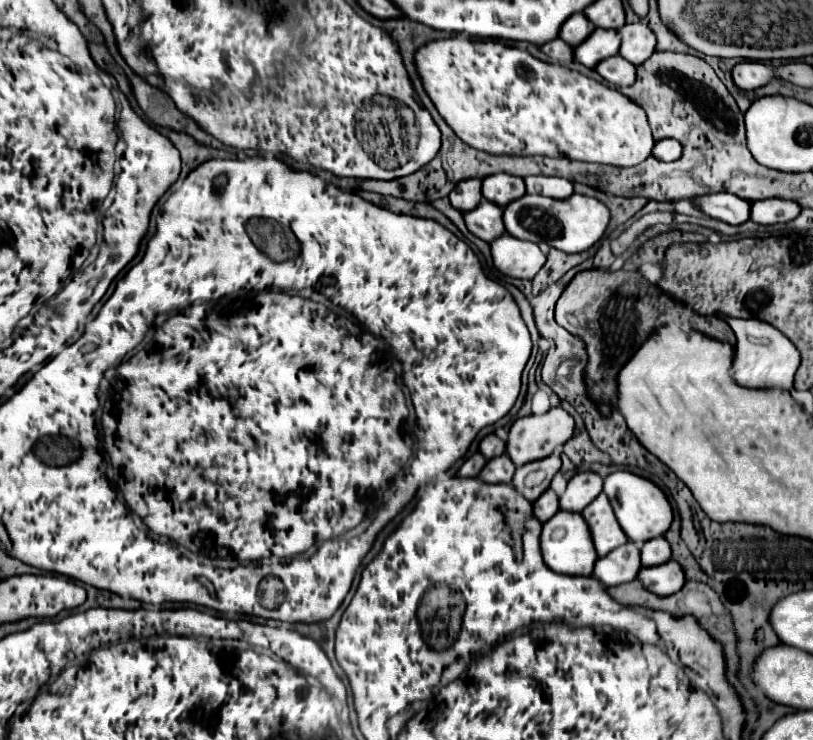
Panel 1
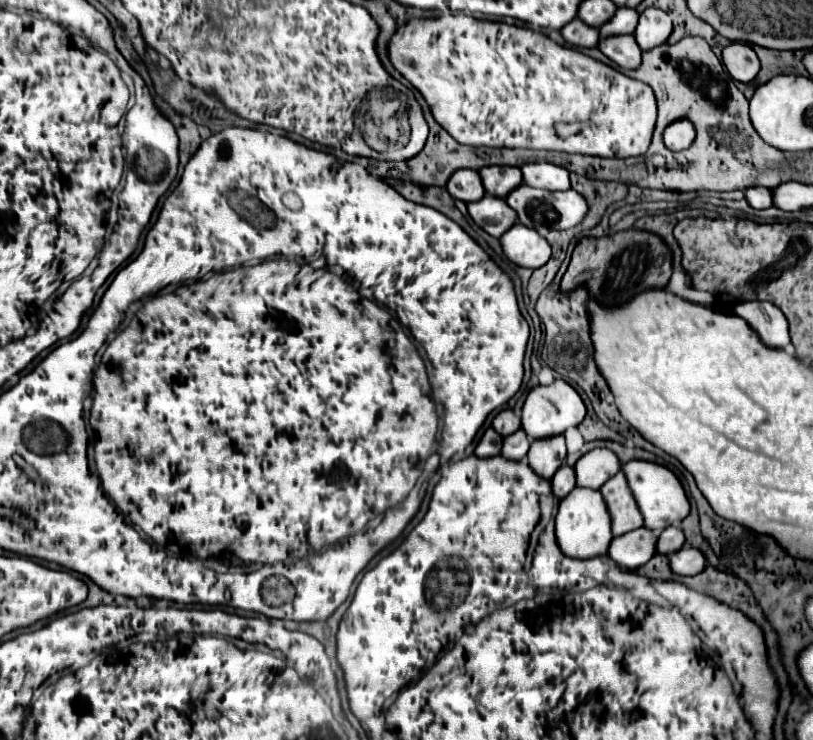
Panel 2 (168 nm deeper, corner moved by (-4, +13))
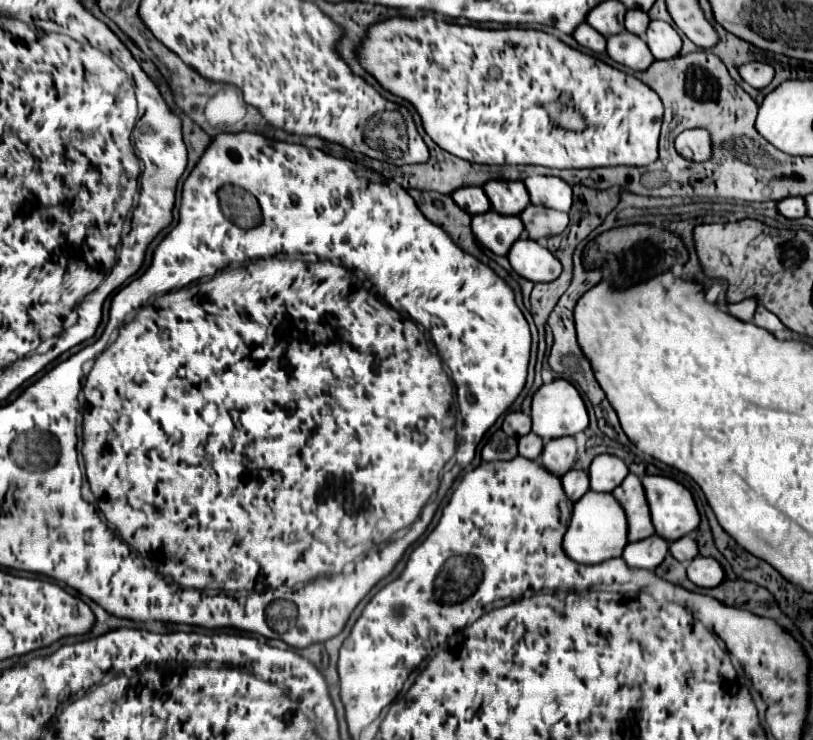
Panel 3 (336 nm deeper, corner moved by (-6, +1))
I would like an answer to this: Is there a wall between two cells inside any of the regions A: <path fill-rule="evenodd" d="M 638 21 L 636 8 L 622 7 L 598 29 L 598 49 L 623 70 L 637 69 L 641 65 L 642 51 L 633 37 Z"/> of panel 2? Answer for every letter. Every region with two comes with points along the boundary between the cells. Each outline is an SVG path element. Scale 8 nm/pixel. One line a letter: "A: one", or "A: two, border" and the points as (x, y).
A: two, border (632, 35), (615, 34), (599, 40)

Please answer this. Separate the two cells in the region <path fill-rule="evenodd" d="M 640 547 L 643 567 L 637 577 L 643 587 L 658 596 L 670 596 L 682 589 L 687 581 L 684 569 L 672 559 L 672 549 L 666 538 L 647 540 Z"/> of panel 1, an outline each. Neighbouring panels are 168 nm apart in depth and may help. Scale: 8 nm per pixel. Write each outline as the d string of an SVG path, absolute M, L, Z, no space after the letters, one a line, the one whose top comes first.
M659 537L647 540L640 547L643 567L659 566L672 559L672 549L666 538Z
M673 559L659 566L642 567L637 577L643 587L658 596L670 596L678 592L687 581L684 569Z

